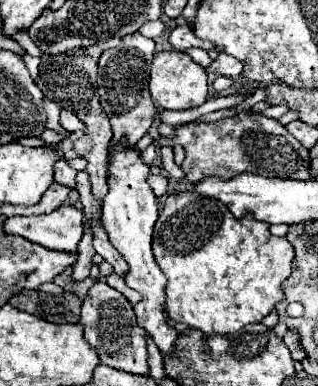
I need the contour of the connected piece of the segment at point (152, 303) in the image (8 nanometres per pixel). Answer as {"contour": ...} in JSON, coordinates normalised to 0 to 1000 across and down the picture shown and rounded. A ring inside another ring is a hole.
{"contour":[[[396,363],[365,368],[352,404],[340,409],[340,487],[346,497],[327,513],[321,528],[321,580],[333,591],[333,606],[358,642],[377,653],[377,663],[403,679],[409,699],[396,710],[396,736],[447,762],[447,777],[421,793],[421,808],[434,819],[434,839],[484,876],[491,896],[509,917],[547,912],[547,881],[560,876],[560,860],[522,839],[516,819],[516,736],[522,715],[497,694],[484,663],[478,663],[478,591],[497,570],[497,528],[478,487],[465,482],[472,435],[447,415],[440,389],[428,378],[396,373]]]}

